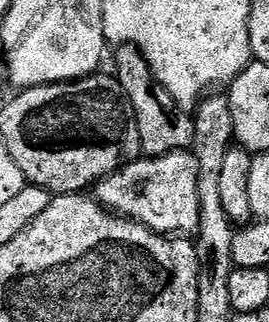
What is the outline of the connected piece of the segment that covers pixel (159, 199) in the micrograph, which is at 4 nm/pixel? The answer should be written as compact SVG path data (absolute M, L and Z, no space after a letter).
M190 151L169 153L163 157L143 156L99 181L96 199L111 213L128 217L157 233L193 234L200 223L198 164Z

